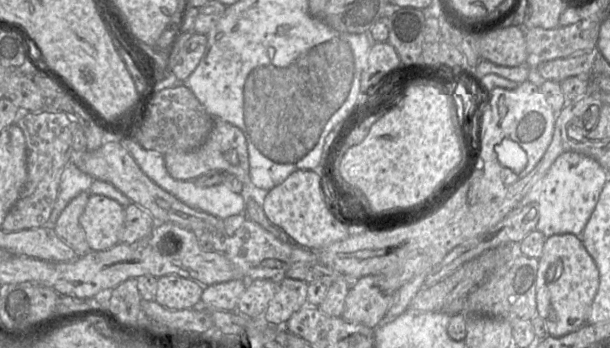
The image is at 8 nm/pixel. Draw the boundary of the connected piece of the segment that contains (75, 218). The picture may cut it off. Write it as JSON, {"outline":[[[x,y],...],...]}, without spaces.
{"outline":[[[82,192],[73,198],[62,211],[54,227],[58,237],[74,250],[78,258],[85,256],[91,251],[85,231],[79,220],[89,197],[89,192]]]}

